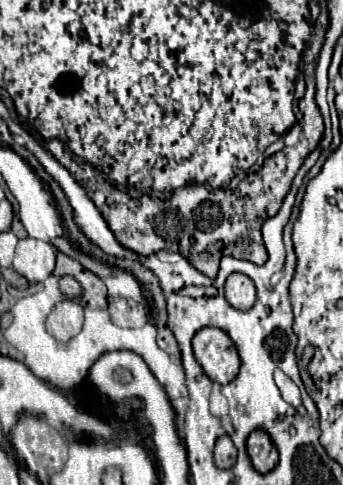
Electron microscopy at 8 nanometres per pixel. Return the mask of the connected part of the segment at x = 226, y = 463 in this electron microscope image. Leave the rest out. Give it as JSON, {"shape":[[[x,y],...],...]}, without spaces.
{"shape":[[[222,436],[214,448],[214,462],[218,468],[232,468],[236,464],[236,446],[232,444],[230,436]]]}

